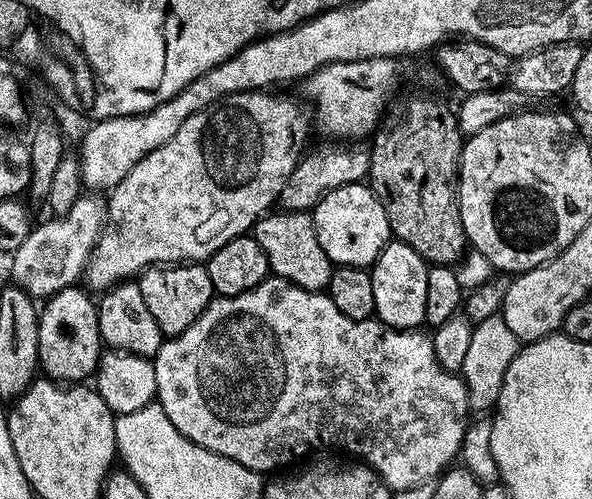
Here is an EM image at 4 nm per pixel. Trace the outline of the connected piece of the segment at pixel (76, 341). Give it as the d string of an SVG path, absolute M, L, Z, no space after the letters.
M82 286L66 287L52 295L39 311L39 366L46 378L64 385L79 385L94 376L99 365L99 309Z

